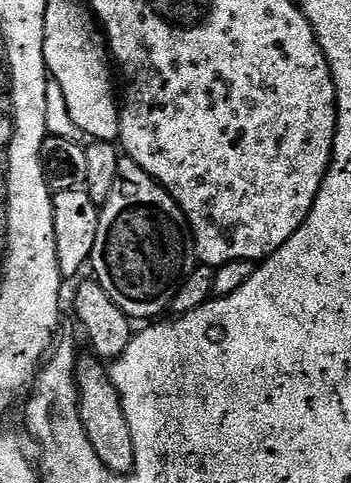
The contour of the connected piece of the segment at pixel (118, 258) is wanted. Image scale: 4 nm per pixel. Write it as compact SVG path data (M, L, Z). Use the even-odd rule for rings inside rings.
M121 156L118 175L100 211L98 239L90 262L90 269L96 272L94 280L127 317L156 319L171 310L177 291L197 264L192 226L179 203L134 159Z

